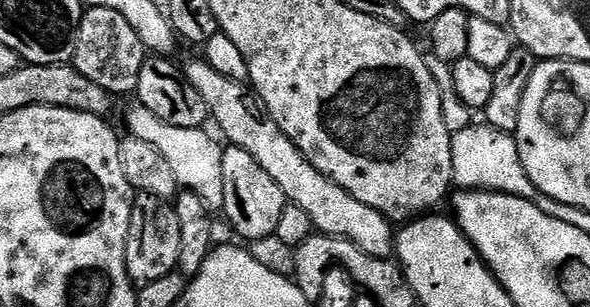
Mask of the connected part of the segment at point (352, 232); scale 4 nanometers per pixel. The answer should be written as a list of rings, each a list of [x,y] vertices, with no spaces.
[[[199,57],[185,67],[185,74],[193,89],[201,93],[213,123],[215,119],[216,125],[223,130],[222,138],[227,138],[226,142],[230,146],[245,149],[249,157],[254,157],[257,165],[261,165],[261,169],[265,169],[265,173],[269,173],[269,177],[273,177],[273,181],[281,185],[281,193],[285,193],[288,203],[309,213],[311,226],[318,234],[349,241],[374,259],[392,258],[396,232],[391,220],[384,218],[375,209],[361,205],[357,197],[353,197],[348,191],[341,189],[341,185],[313,169],[311,162],[289,141],[289,137],[281,133],[281,129],[273,122],[260,103],[259,96],[250,86],[229,77],[221,77],[217,69],[213,69]]]

